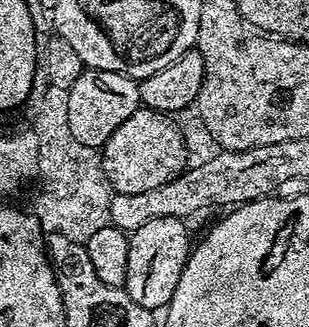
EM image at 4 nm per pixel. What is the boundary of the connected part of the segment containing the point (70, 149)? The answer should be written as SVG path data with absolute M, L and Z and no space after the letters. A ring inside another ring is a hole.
M47 85L44 90L32 127L39 148L37 173L44 180L44 190L34 213L45 233L66 236L86 244L98 228L108 224L108 202L112 189L105 174L103 155L97 147L81 144L75 139L70 129L68 90L52 85Z

